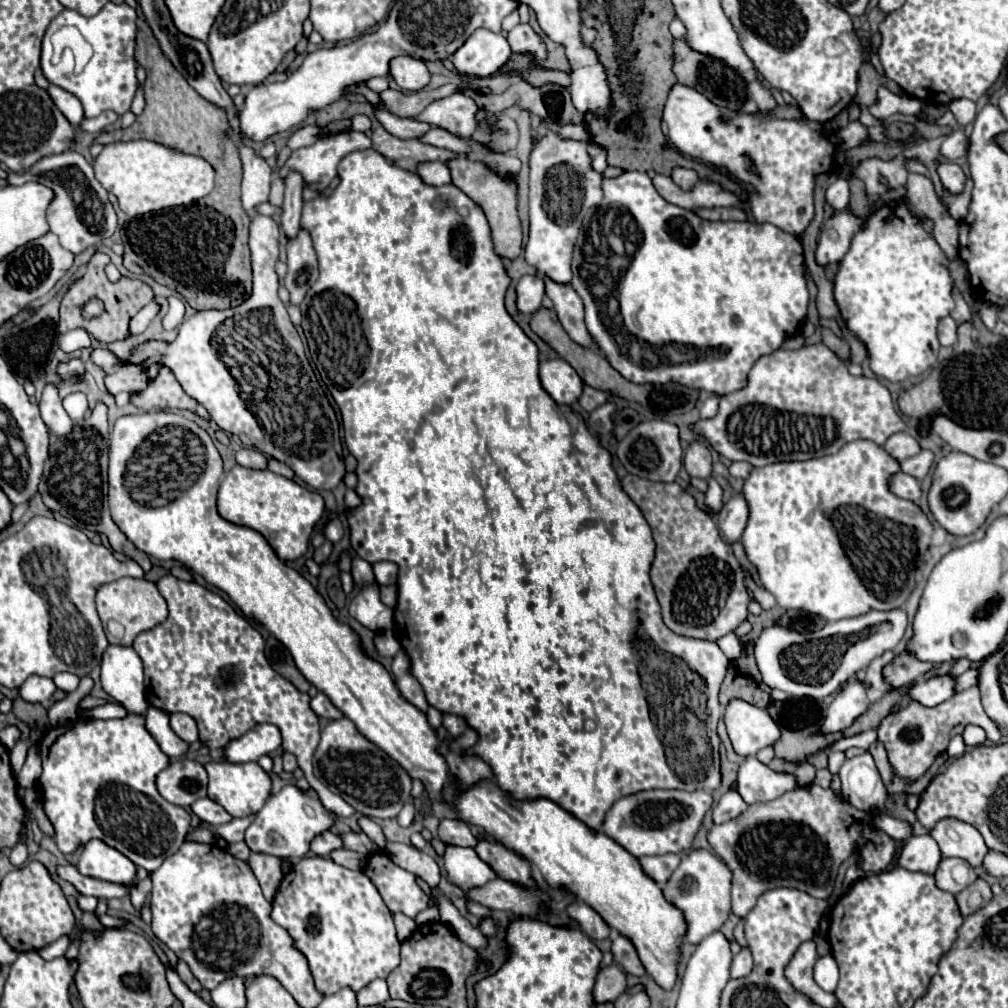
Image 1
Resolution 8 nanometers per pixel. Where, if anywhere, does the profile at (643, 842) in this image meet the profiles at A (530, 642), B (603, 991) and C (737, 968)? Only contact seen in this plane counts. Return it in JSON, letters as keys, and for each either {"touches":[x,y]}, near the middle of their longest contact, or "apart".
{"A":{"touches":[651,789]},"B":"apart","C":"apart"}

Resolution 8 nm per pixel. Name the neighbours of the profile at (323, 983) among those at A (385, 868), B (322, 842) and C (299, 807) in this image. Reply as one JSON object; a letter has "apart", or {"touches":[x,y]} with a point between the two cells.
{"A":{"touches":[378,892]},"B":{"touches":[319,855]},"C":{"touches":[300,858]}}

